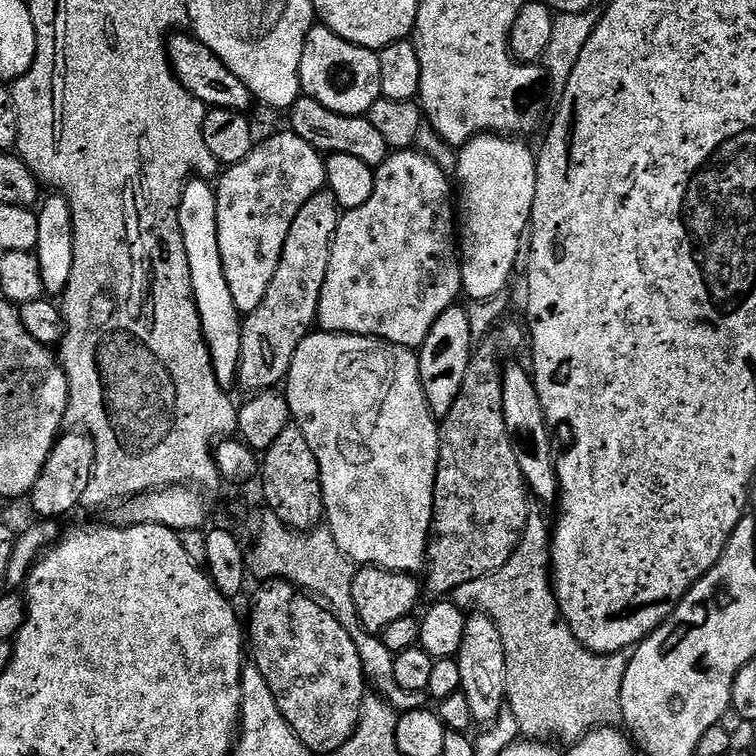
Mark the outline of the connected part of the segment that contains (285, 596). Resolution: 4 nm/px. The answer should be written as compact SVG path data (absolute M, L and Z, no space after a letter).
M272 578L267 582L269 584L253 598L252 617L246 620L246 636L250 641L251 659L262 674L262 678L266 678L266 686L270 686L270 694L274 694L274 702L278 704L278 710L282 714L282 718L284 718L290 726L290 730L293 734L297 736L313 754L320 754L320 752L339 753L341 746L354 734L356 723L360 721L360 707L364 705L364 697L366 695L366 689L364 689L366 677L364 667L362 666L362 658L358 654L358 646L354 646L354 640L350 638L350 634L346 634L346 630L342 626L340 619L325 607L319 599L297 590L297 588L289 584L287 580Z

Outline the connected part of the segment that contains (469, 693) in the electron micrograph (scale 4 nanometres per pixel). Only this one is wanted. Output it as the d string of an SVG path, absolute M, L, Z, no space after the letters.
M479 610L473 611L464 621L464 633L462 634L462 646L460 655L455 657L458 666L458 674L462 674L460 691L463 692L466 702L470 702L470 714L477 725L487 726L495 723L506 704L504 691L506 690L506 650L502 646L502 634L498 634L498 626Z

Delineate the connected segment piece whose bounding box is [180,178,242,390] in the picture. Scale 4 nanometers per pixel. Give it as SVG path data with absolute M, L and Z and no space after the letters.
M197 178L189 179L188 183L184 185L184 193L180 199L180 232L184 235L184 245L186 246L186 258L190 266L190 282L192 283L192 297L196 299L196 306L201 320L201 330L204 335L204 340L208 343L208 353L212 359L212 372L216 376L216 381L220 387L228 390L231 389L231 384L234 385L238 380L238 373L240 371L240 351L242 350L242 313L236 308L234 302L234 294L230 294L230 286L226 282L226 270L222 266L222 254L218 246L218 218L216 217L216 188L213 185L208 185L204 180L196 180Z

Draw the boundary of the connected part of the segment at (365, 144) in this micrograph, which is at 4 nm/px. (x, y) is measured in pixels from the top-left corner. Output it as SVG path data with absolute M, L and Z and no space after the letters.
M301 95L299 100L292 103L287 116L289 122L292 123L289 124L291 131L321 154L333 152L351 154L354 158L362 158L362 162L366 162L374 170L379 168L384 163L384 159L390 155L386 138L382 138L382 134L378 134L378 130L374 130L374 126L368 121L367 115L347 116L346 114L338 114L334 110L326 110L326 106L322 106L322 102Z

